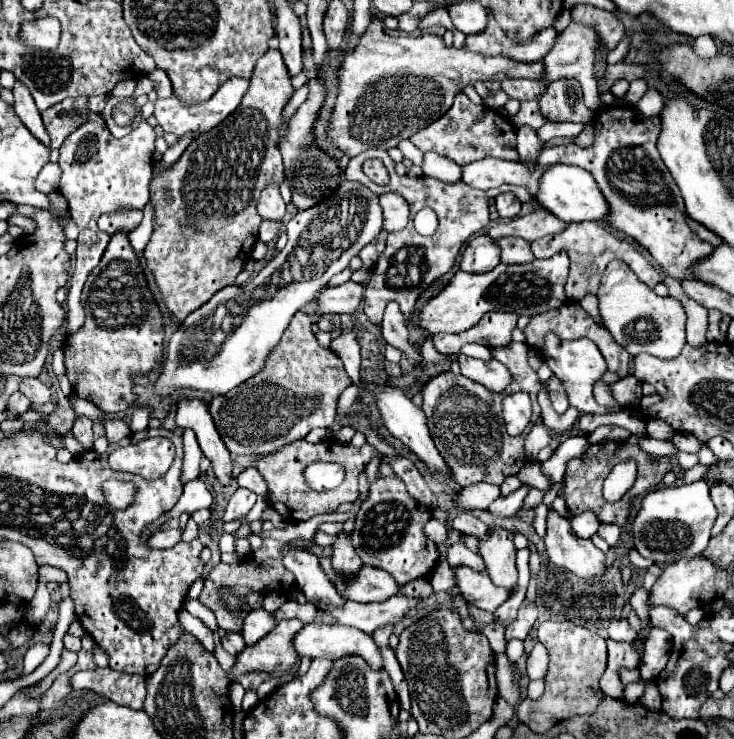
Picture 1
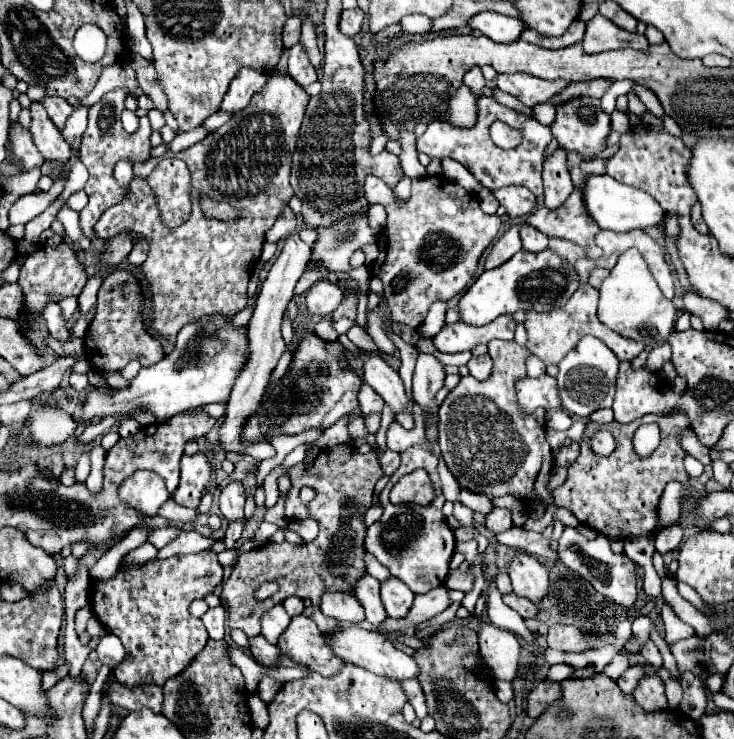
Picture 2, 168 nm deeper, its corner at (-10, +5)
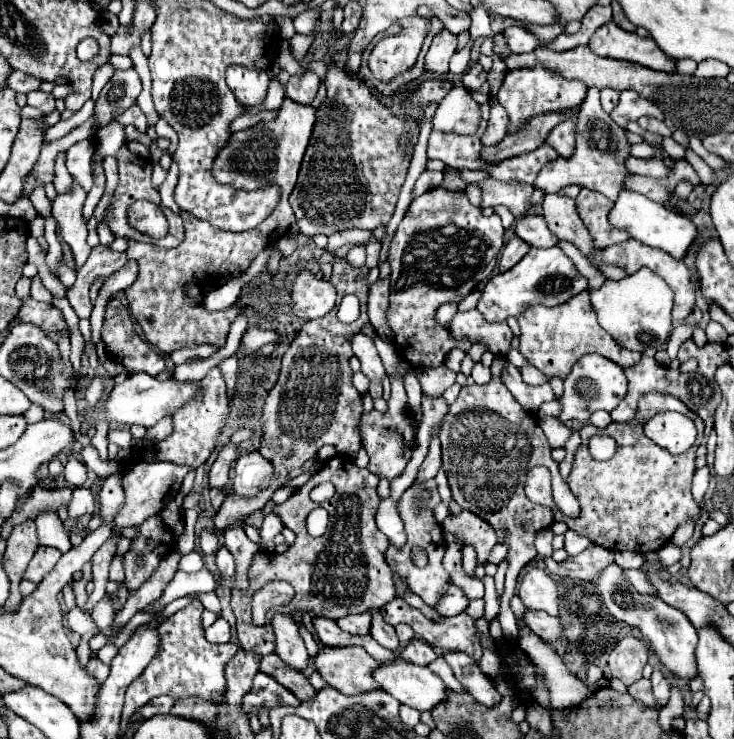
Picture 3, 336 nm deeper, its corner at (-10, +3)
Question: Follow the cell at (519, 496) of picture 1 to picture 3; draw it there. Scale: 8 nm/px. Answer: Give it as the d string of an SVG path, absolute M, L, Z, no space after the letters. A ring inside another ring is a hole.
M461 511L459 515L447 517L443 521L443 529L453 533L457 541L461 541L465 545L473 545L477 551L477 563L481 563L481 565L487 561L491 549L497 543L495 529L471 511Z

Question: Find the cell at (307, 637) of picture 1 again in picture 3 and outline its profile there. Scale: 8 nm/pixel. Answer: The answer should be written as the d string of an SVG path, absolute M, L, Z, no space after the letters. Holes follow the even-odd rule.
M403 659L379 663L373 679L397 701L417 711L431 711L437 703L447 699L445 683L429 667Z

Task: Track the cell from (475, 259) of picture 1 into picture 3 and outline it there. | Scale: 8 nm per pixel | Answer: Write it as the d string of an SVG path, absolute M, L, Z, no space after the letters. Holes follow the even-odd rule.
M513 235L505 243L505 247L501 249L501 255L499 255L499 273L505 273L515 263L519 263L527 251L529 251L529 245L523 243L523 239L519 239L517 235Z

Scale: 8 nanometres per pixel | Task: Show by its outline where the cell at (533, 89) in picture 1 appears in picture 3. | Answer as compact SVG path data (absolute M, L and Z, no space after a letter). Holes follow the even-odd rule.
M533 67L533 69L517 69L517 71L507 71L503 85L497 93L497 101L505 107L509 113L509 133L517 131L521 123L533 115L547 113L547 111L563 111L569 107L575 107L585 99L587 87L581 81L567 81L543 67Z

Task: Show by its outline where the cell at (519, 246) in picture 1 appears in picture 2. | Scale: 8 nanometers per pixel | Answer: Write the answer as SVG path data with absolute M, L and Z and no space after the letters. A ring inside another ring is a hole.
M523 223L523 225L521 225L521 241L523 241L523 249L525 249L525 251L537 253L537 251L545 251L545 249L547 249L549 237L547 237L545 233L533 229L531 225Z

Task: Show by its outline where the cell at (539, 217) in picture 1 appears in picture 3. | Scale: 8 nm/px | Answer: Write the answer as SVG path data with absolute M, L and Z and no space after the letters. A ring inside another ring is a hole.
M581 189L581 193L577 195L577 213L593 237L595 249L609 247L629 239L627 233L609 225L607 221L609 209L611 209L611 201L605 195L599 195L599 191Z

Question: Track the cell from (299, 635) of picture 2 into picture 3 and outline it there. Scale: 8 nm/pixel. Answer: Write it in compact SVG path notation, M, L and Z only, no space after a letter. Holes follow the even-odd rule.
M319 645L319 651L315 657L311 657L311 661L315 663L325 683L343 695L359 695L379 687L371 677L379 661L369 657L363 647Z

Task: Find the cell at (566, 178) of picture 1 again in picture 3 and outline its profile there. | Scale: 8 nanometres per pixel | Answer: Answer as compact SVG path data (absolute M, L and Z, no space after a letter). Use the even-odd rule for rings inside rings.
M623 189L619 193L619 197L615 199L615 203L609 211L609 223L613 227L619 227L621 231L627 231L633 239L637 239L645 245L671 253L675 259L683 259L687 247L691 245L691 241L697 235L697 227L687 217L683 217L679 213L671 213L665 205L659 205L659 203L647 199L645 195L627 191L627 189Z

